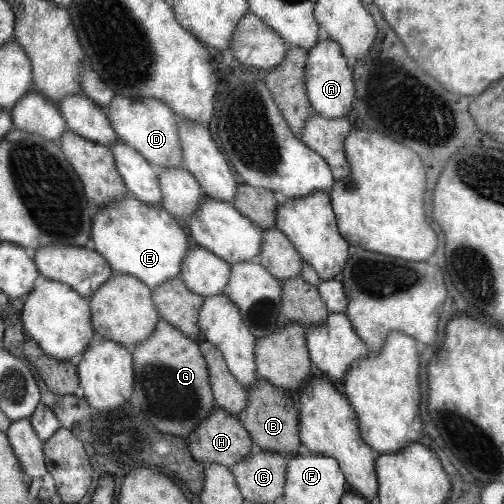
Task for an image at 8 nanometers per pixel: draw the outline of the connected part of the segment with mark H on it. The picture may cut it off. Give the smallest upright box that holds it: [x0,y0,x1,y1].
[185,407,251,469]

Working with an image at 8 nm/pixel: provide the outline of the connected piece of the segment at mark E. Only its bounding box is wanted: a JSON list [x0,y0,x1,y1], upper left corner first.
[90,194,187,289]

